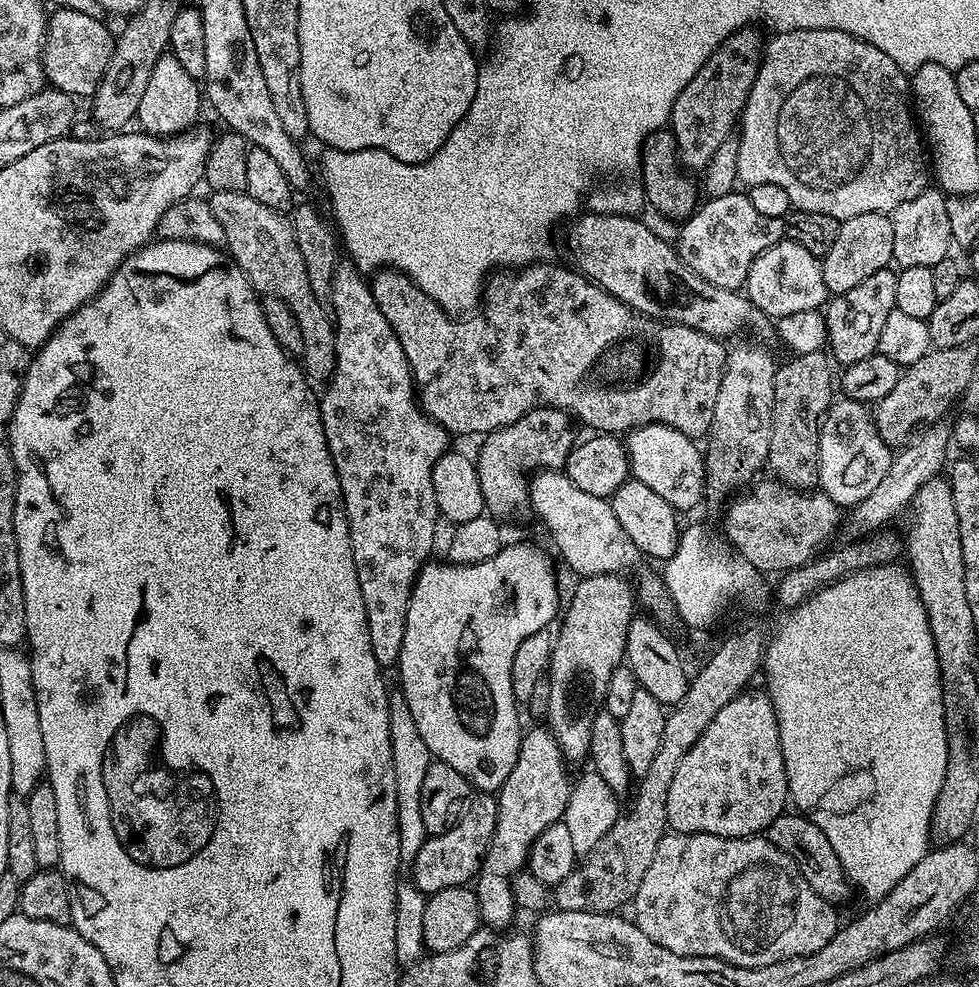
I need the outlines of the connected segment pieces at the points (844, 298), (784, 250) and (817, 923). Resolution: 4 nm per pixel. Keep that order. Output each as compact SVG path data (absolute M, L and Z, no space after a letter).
M886 267L878 270L878 274L870 274L870 278L858 282L858 286L833 295L827 301L824 312L824 321L828 327L827 347L835 363L837 360L840 366L847 366L862 362L862 358L867 356L877 355L876 343L882 334L882 325L886 323L886 318L890 318L890 314L896 311L894 294L897 286L896 272L891 267Z
M785 238L770 246L766 254L758 254L750 266L746 295L768 317L779 318L798 314L798 310L817 310L829 299L830 293L822 278L822 263L818 257L798 246L798 242Z
M669 831L658 842L658 850L654 850L654 862L650 862L650 870L646 870L646 878L642 878L642 886L638 886L638 894L634 901L635 908L634 923L642 930L642 934L646 934L646 938L658 942L658 946L666 946L666 950L670 950L674 954L718 958L728 964L743 968L766 966L770 962L778 962L791 956L805 956L814 950L822 950L822 946L826 946L826 942L830 942L830 938L834 938L838 927L837 909L818 894L814 894L814 886L810 886L810 882L806 882L806 878L802 878L796 863L786 854L782 854L782 850L778 850L778 846L771 844L763 835L749 836L742 840L728 840L724 836L702 834L701 832L686 834L685 832Z

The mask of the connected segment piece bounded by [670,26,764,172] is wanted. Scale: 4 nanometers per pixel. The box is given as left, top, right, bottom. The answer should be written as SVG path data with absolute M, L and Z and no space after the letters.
M750 26L741 28L724 40L674 102L670 130L676 139L680 162L691 171L701 171L708 165L714 151L722 146L728 136L733 135L739 123L763 57L764 40L756 31L758 30Z

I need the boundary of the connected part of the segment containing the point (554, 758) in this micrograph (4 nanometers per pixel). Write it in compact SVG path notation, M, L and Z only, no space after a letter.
M547 727L532 728L523 733L518 746L518 758L510 778L498 789L498 822L484 862L474 880L480 919L496 930L509 927L518 909L512 897L512 878L527 865L534 842L552 824L564 819L566 802L572 793L573 777L568 777L566 763L558 742Z

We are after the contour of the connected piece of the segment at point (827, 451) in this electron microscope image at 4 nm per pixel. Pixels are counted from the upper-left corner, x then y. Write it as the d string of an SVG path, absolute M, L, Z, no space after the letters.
M847 398L837 399L828 407L820 421L818 462L820 463L819 487L834 503L851 506L862 502L892 465L893 449L883 440L876 429L876 422L869 405Z

